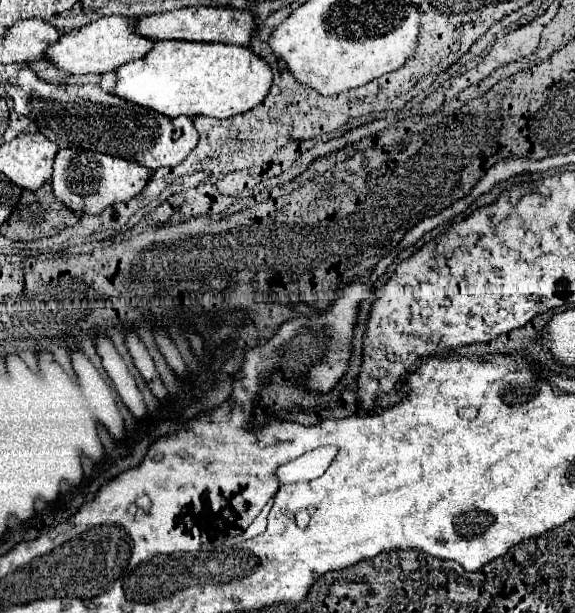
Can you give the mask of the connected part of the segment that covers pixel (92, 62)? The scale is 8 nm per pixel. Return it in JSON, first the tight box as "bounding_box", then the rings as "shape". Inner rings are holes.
{"bounding_box":[48,16,154,74],"shape":[[[104,16],[94,20],[92,24],[86,24],[78,30],[72,30],[68,34],[62,34],[60,40],[48,48],[48,58],[54,62],[54,66],[58,66],[64,72],[70,74],[104,74],[110,70],[116,70],[118,66],[138,60],[142,56],[146,56],[146,52],[150,52],[154,48],[154,40],[152,38],[138,38],[138,34],[134,34],[130,30],[130,22],[134,22],[134,18],[126,18],[126,16]]]}

